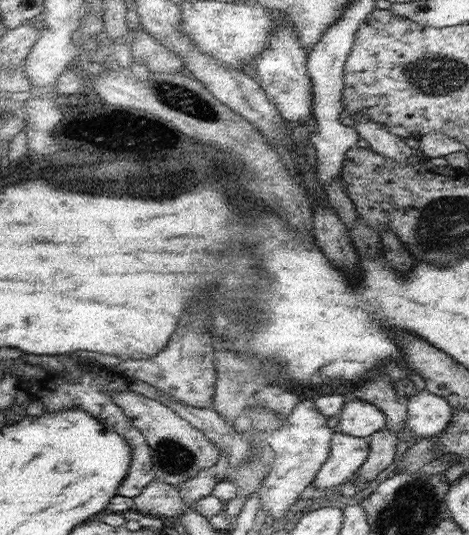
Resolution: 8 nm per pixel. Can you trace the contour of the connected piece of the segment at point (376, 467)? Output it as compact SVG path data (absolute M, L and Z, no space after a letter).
M384 428L370 435L370 450L366 462L359 468L359 477L354 484L363 487L366 481L378 476L394 460L396 444L399 440L397 432Z

